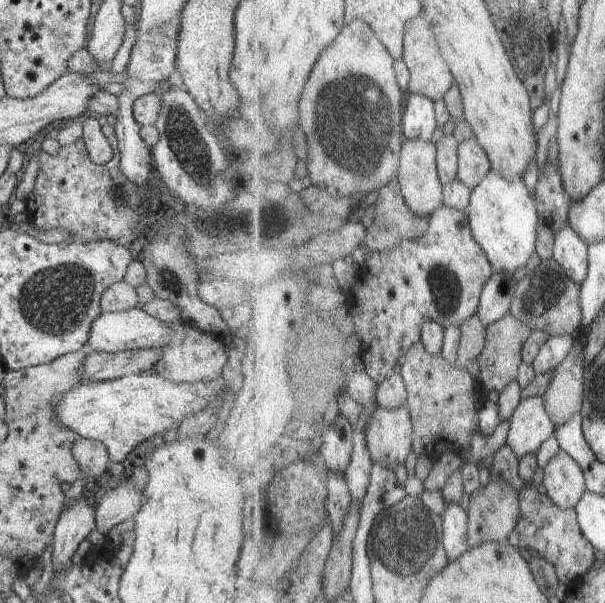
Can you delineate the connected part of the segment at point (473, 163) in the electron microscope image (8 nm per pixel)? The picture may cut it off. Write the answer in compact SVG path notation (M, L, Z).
M475 135L460 146L460 175L458 180L475 190L494 170L489 153Z

